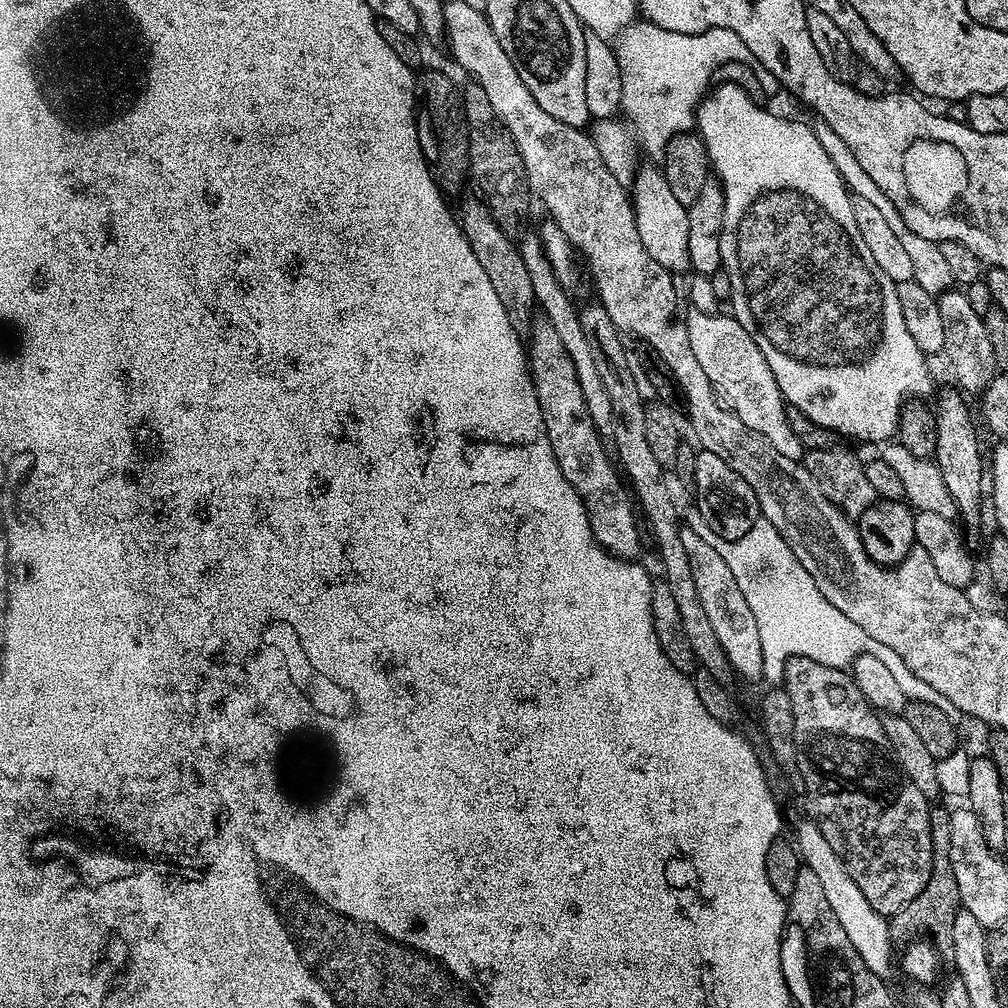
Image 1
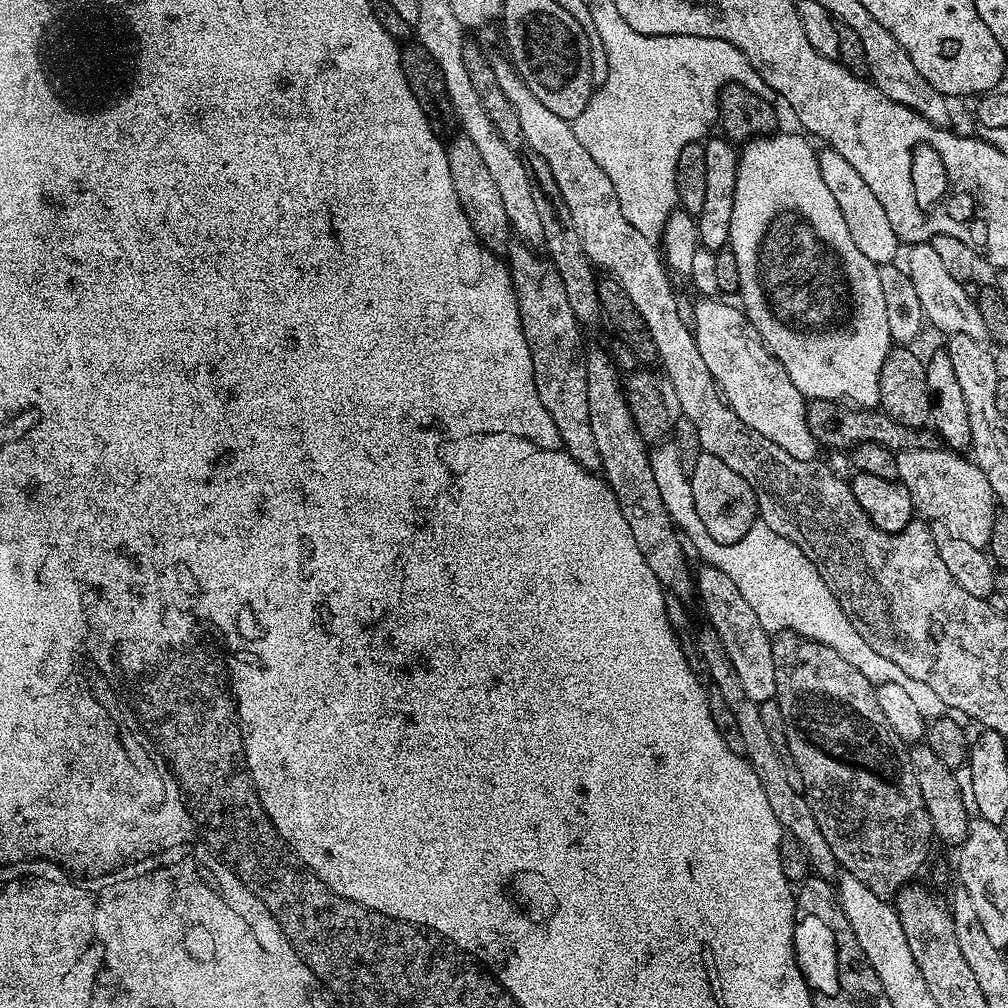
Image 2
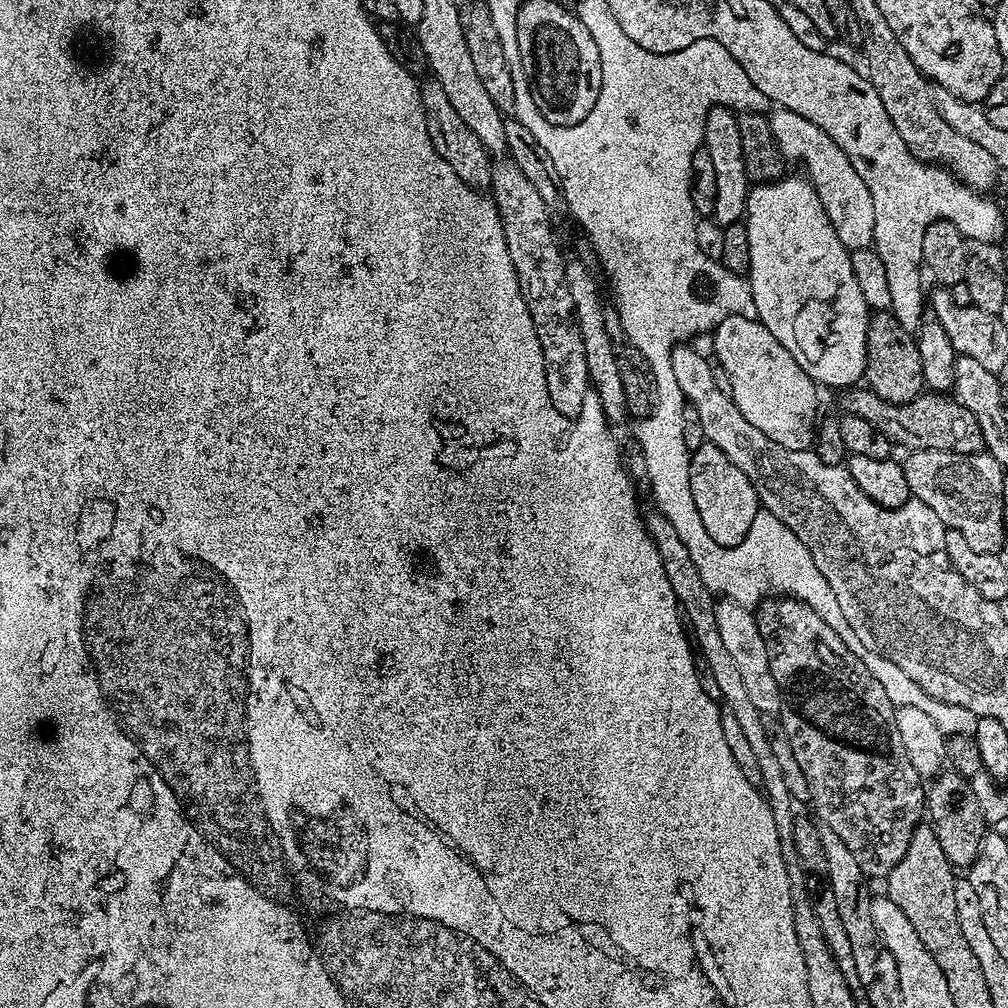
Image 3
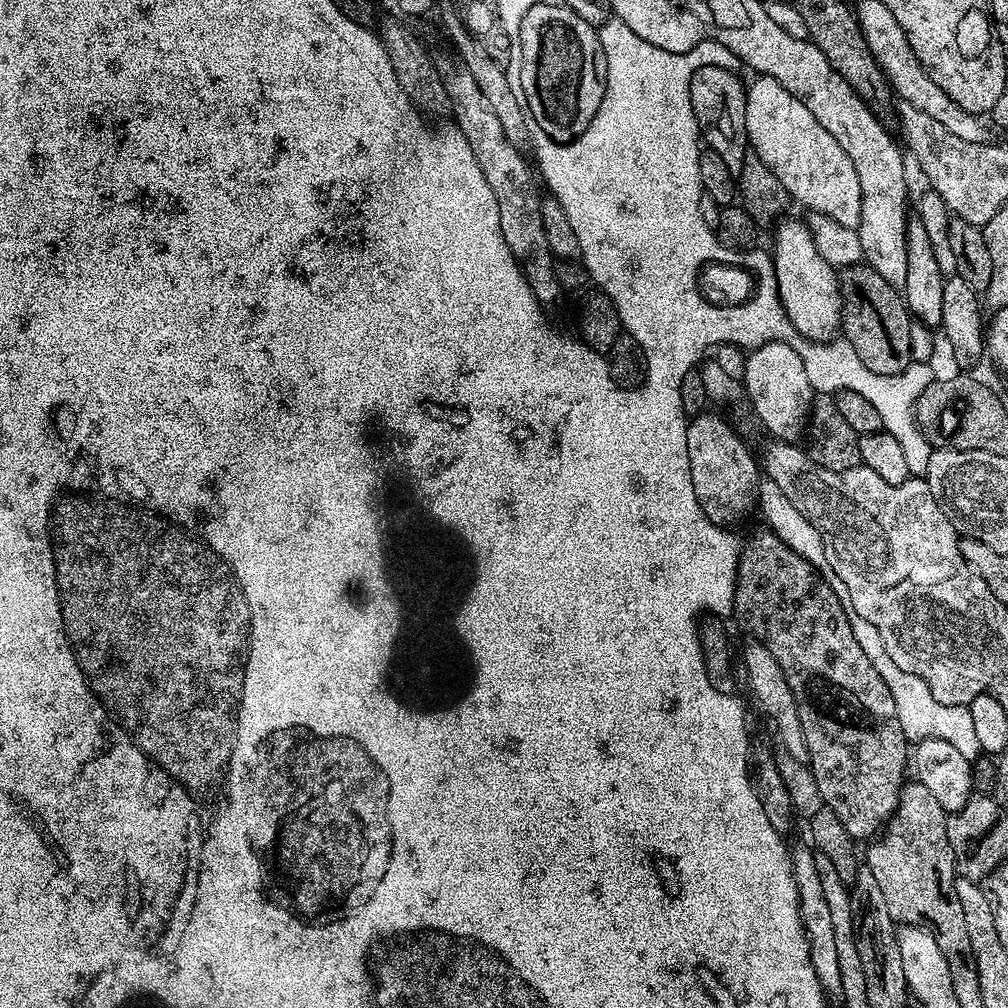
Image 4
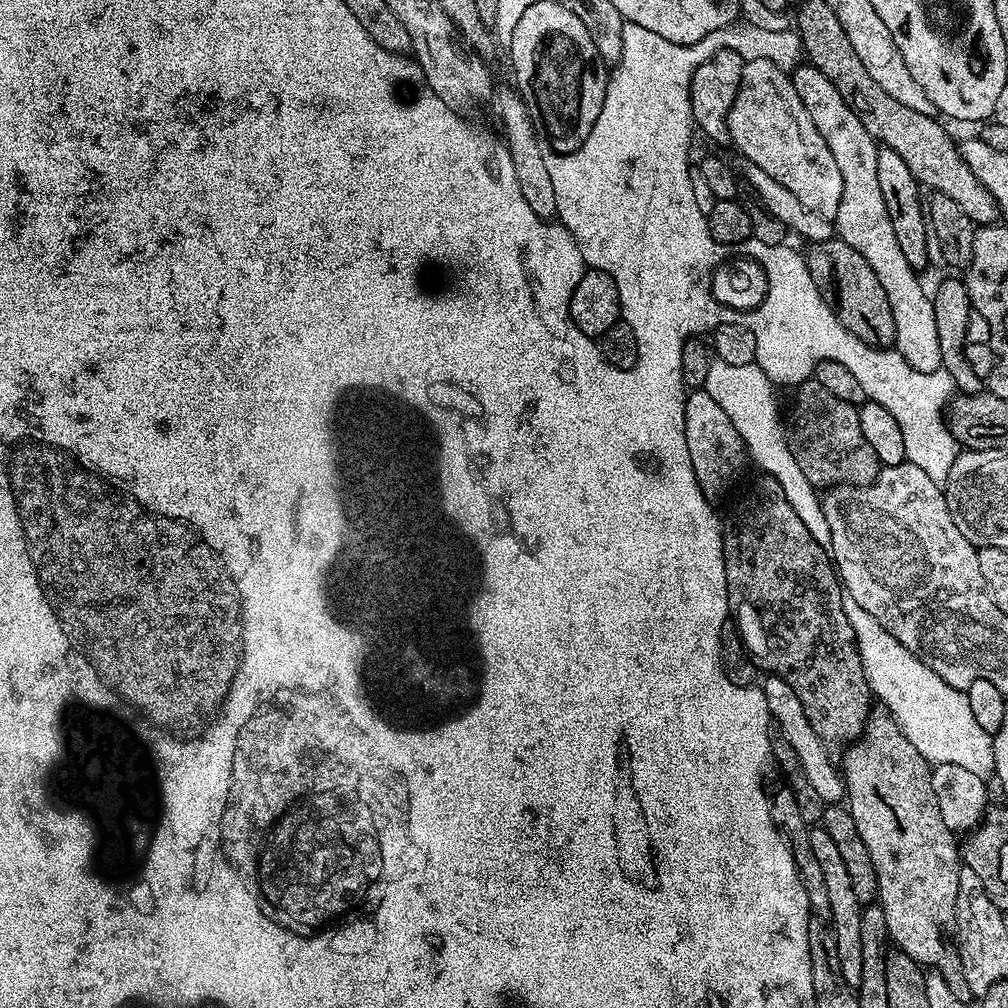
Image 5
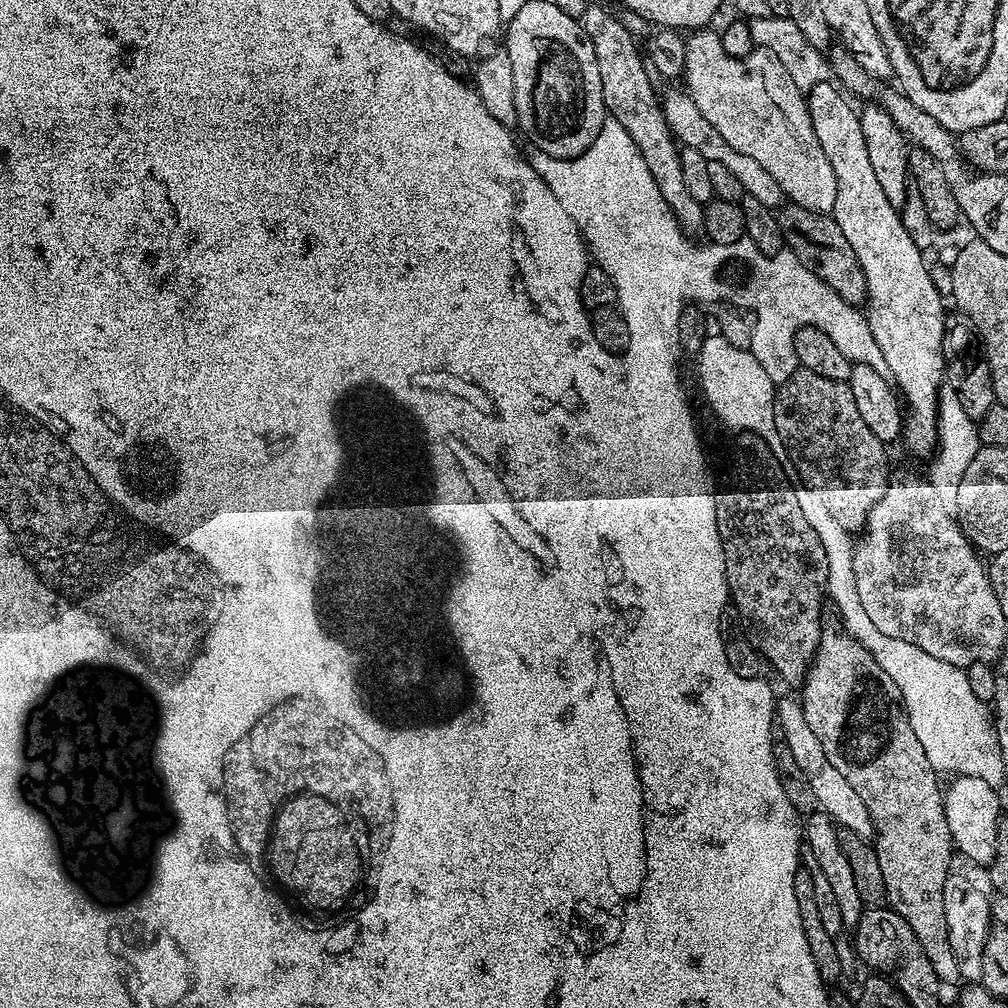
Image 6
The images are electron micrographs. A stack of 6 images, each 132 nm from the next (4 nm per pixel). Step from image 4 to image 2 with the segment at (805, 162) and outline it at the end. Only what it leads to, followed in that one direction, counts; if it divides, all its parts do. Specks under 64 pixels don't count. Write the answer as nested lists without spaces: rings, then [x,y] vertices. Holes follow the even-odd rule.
[[[827,146],[821,147],[818,152],[822,178],[829,188],[830,194],[834,194],[834,202],[838,202],[838,210],[842,210],[842,218],[846,218],[846,227],[850,230],[850,238],[854,238],[854,246],[870,258],[877,266],[893,263],[897,258],[896,251],[902,248],[902,242],[894,234],[894,228],[890,226],[890,218],[886,218],[886,210],[882,210],[882,202],[874,198],[870,186],[858,175],[858,170],[842,158],[834,149]]]

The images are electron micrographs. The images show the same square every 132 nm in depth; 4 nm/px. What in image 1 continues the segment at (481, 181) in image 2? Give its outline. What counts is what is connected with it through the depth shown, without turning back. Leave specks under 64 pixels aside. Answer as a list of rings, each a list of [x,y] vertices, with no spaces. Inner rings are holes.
[[[480,198],[466,201],[460,212],[458,208],[458,219],[460,229],[464,231],[464,237],[470,242],[478,262],[482,262],[482,270],[486,270],[494,291],[498,293],[498,299],[502,301],[502,306],[506,306],[506,314],[510,318],[513,330],[521,334],[527,333],[534,320],[532,308],[534,312],[536,295],[534,286],[530,286],[530,274],[526,274],[526,262],[520,257],[519,247],[512,240],[513,237],[496,225],[492,211]]]

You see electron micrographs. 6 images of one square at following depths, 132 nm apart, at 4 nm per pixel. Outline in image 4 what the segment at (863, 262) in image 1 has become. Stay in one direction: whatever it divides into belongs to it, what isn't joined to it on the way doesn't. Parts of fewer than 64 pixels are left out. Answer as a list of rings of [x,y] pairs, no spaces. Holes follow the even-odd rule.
[[[781,219],[775,225],[776,245],[770,248],[776,269],[776,288],[780,291],[780,304],[799,335],[801,332],[804,338],[820,338],[823,332],[832,332],[835,328],[837,331],[841,323],[838,272],[828,265],[822,254],[818,254],[807,223],[803,219],[788,219]]]

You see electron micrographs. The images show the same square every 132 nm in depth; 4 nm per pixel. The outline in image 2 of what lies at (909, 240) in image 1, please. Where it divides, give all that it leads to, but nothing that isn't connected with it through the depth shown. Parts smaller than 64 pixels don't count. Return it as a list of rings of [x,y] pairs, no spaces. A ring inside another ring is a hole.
[[[931,242],[913,244],[907,251],[906,271],[914,282],[914,290],[918,290],[918,302],[922,302],[925,321],[931,327],[933,324],[938,331],[944,332],[943,334],[948,336],[966,334],[966,338],[974,338],[981,342],[987,341],[989,337],[986,322],[982,318],[975,300],[970,298],[970,294],[966,294],[964,285],[955,280],[946,270],[946,265],[934,251]]]

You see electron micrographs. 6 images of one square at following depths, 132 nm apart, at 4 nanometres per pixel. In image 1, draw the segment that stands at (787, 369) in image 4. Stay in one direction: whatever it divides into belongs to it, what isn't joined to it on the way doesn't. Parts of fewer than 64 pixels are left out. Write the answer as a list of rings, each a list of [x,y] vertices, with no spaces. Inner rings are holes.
[[[693,307],[687,309],[688,337],[690,338],[690,350],[694,350],[694,358],[702,365],[706,378],[710,378],[713,388],[726,401],[727,407],[735,412],[737,418],[752,432],[757,432],[761,438],[769,444],[778,454],[791,460],[800,460],[805,455],[806,449],[798,442],[798,434],[790,430],[788,421],[788,408],[782,390],[778,390],[778,382],[774,382],[774,370],[770,370],[770,362],[758,350],[758,342],[746,334],[746,330],[731,314],[703,313]]]

